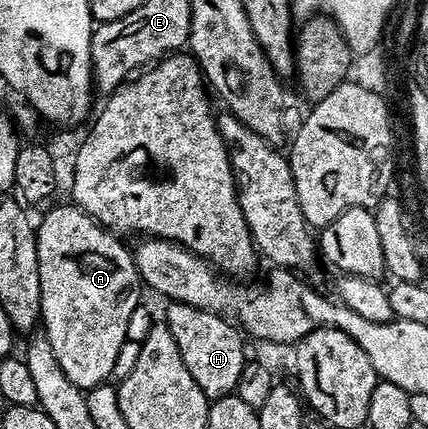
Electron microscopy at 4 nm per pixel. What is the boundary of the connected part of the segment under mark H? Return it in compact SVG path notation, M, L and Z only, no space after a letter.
M172 302L167 306L169 308L166 323L170 334L174 334L174 342L178 342L178 354L182 354L182 362L186 362L186 370L190 370L190 378L198 382L202 394L208 397L209 401L221 400L224 396L233 395L238 374L242 374L242 366L246 363L245 337L241 329L223 315L207 312L189 304Z

